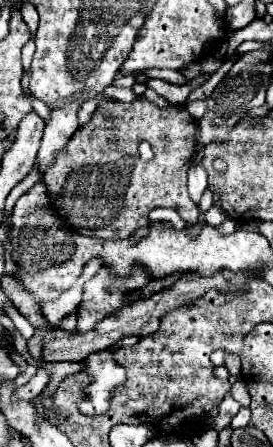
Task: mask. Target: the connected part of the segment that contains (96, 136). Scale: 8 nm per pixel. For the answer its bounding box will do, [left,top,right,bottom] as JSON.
[43,97,199,239]

